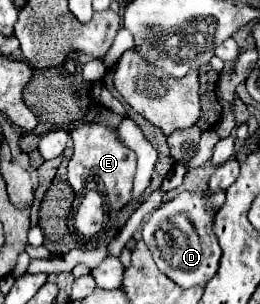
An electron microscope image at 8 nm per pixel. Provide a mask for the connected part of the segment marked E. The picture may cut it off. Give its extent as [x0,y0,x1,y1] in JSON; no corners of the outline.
[67,125,137,209]

